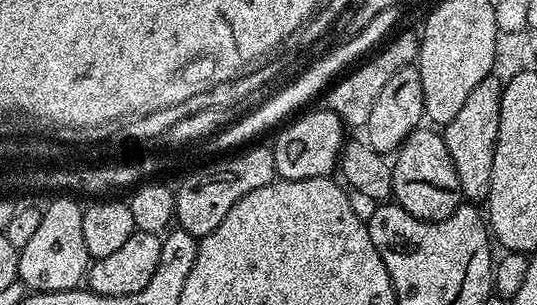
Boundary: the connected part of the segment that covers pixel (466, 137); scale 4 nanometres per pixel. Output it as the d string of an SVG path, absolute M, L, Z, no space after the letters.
M494 77L481 80L473 92L465 100L465 105L453 116L451 122L442 127L441 133L445 140L445 148L449 148L449 156L453 156L453 168L457 168L457 180L461 184L464 199L471 204L486 203L489 196L489 184L493 180L493 156L497 148L497 132L501 124L501 96L503 83Z

